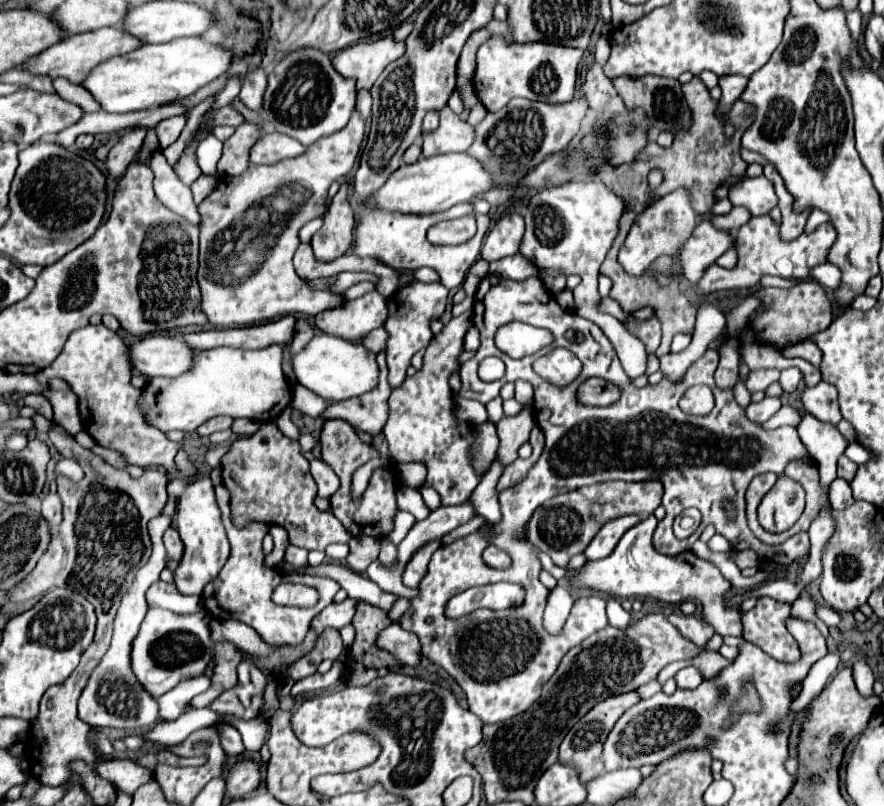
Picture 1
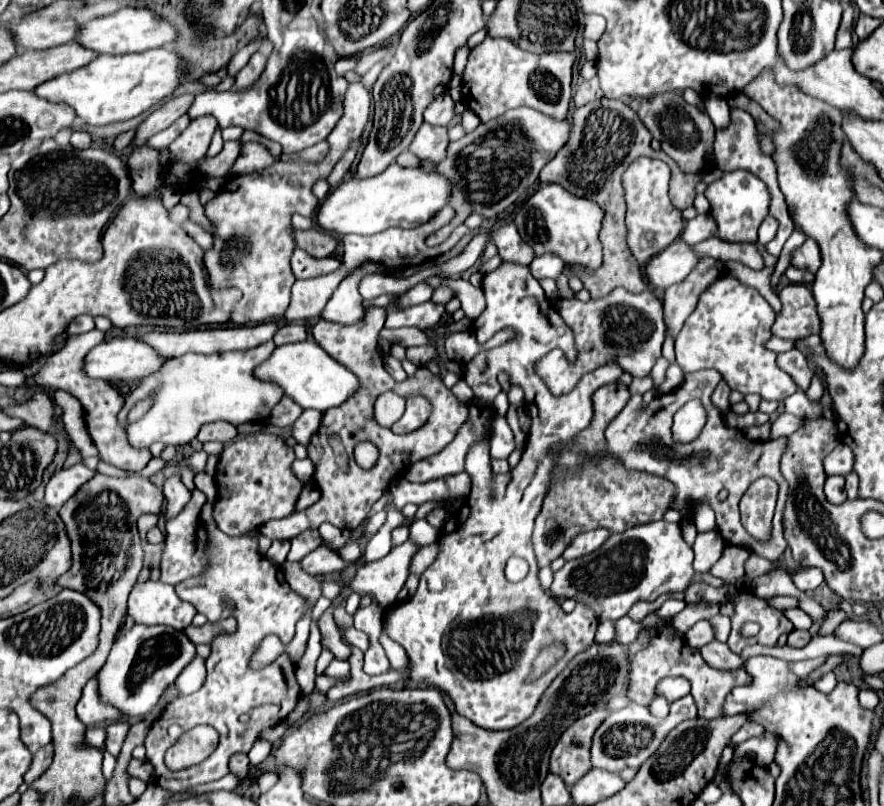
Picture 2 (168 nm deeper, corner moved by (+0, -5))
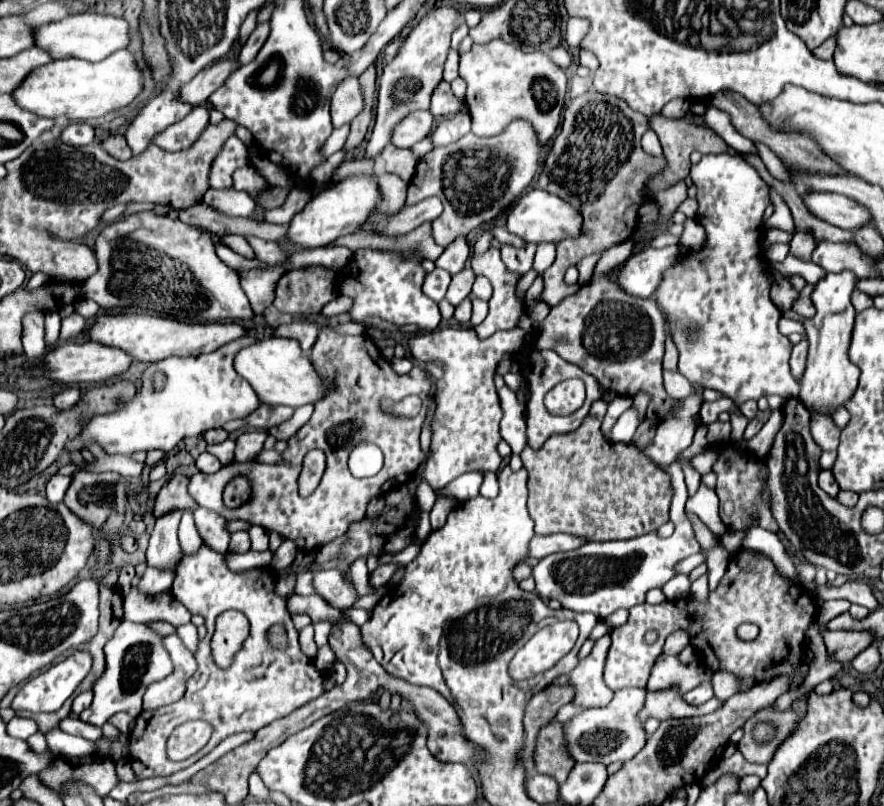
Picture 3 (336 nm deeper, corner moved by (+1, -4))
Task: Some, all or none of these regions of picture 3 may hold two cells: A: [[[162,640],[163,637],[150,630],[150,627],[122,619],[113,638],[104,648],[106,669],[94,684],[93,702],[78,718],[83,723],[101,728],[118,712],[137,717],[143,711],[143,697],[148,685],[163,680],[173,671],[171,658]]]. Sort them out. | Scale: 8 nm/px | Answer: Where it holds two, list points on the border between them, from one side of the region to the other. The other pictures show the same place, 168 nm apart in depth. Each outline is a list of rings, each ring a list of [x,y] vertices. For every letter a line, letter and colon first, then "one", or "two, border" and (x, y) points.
A: one

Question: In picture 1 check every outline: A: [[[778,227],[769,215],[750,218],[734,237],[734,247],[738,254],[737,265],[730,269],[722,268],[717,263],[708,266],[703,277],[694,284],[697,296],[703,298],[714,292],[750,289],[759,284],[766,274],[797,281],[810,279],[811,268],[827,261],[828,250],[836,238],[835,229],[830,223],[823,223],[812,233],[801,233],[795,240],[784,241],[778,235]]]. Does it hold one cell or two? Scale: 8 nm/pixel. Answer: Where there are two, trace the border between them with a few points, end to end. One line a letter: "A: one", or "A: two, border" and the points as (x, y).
A: one

